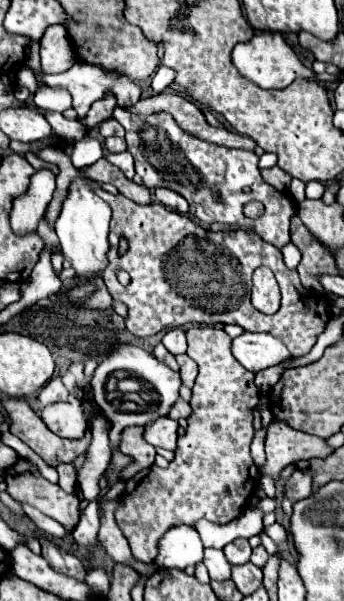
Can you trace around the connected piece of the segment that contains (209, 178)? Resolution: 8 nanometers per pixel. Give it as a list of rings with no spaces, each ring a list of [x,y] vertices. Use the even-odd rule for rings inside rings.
[[[116,106],[112,116],[126,128],[128,152],[134,156],[136,174],[142,178],[146,188],[152,190],[162,186],[180,192],[180,196],[188,200],[192,216],[204,224],[222,222],[230,226],[246,226],[246,230],[256,232],[262,240],[268,240],[276,248],[284,248],[290,242],[290,218],[296,214],[296,200],[262,180],[258,156],[254,152],[224,148],[192,138],[168,112],[144,116]],[[252,200],[262,202],[266,210],[258,220],[250,222],[242,214],[242,208]]]

